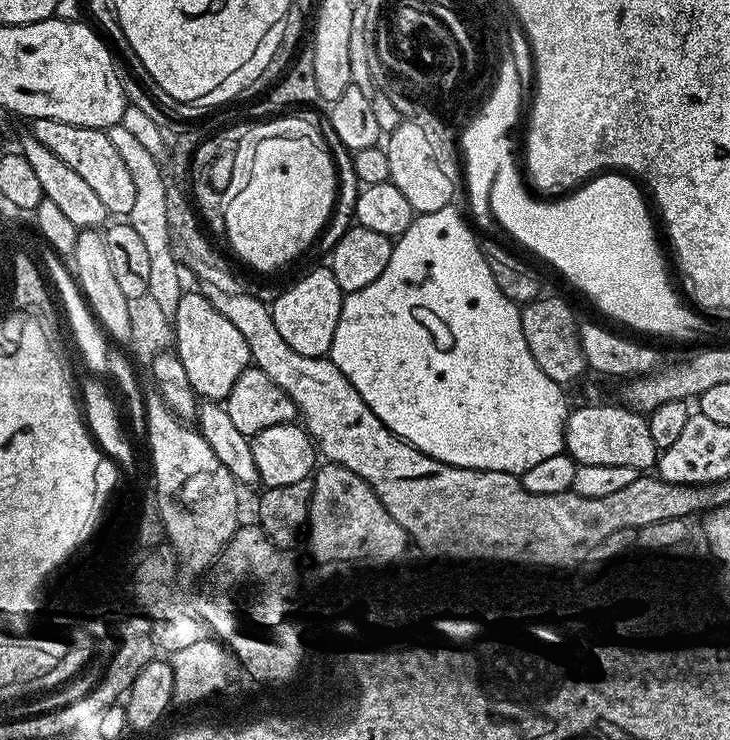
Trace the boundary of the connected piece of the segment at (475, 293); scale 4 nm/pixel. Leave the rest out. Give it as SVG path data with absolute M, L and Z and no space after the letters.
M449 206L433 212L421 212L413 219L412 224L401 236L395 237L390 254L390 262L386 262L386 270L370 282L370 286L362 286L362 290L354 290L344 297L344 305L338 318L338 330L334 330L334 342L330 359L350 378L354 390L362 394L366 406L378 414L378 418L387 428L410 442L418 450L430 454L447 464L486 470L487 472L510 472L523 474L530 466L538 466L538 462L546 462L546 458L554 458L554 454L565 451L564 423L568 421L570 403L564 397L565 389L553 386L552 380L542 374L542 366L534 362L534 354L530 354L530 346L526 346L526 334L522 334L521 305L511 300L498 288L498 283L491 273L489 257L484 256L476 236L472 233L473 225L465 216Z

